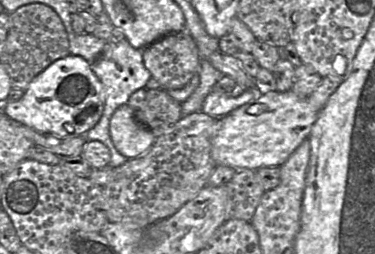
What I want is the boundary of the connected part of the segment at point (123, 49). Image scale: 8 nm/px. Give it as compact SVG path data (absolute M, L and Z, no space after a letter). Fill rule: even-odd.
M126 38L115 43L107 42L101 56L91 65L91 69L103 86L104 108L98 123L83 136L86 141L100 141L107 146L111 154L109 166L116 168L126 163L128 159L118 152L112 142L109 131L110 119L119 106L127 104L132 93L145 88L151 74L143 63L142 49L132 47Z

